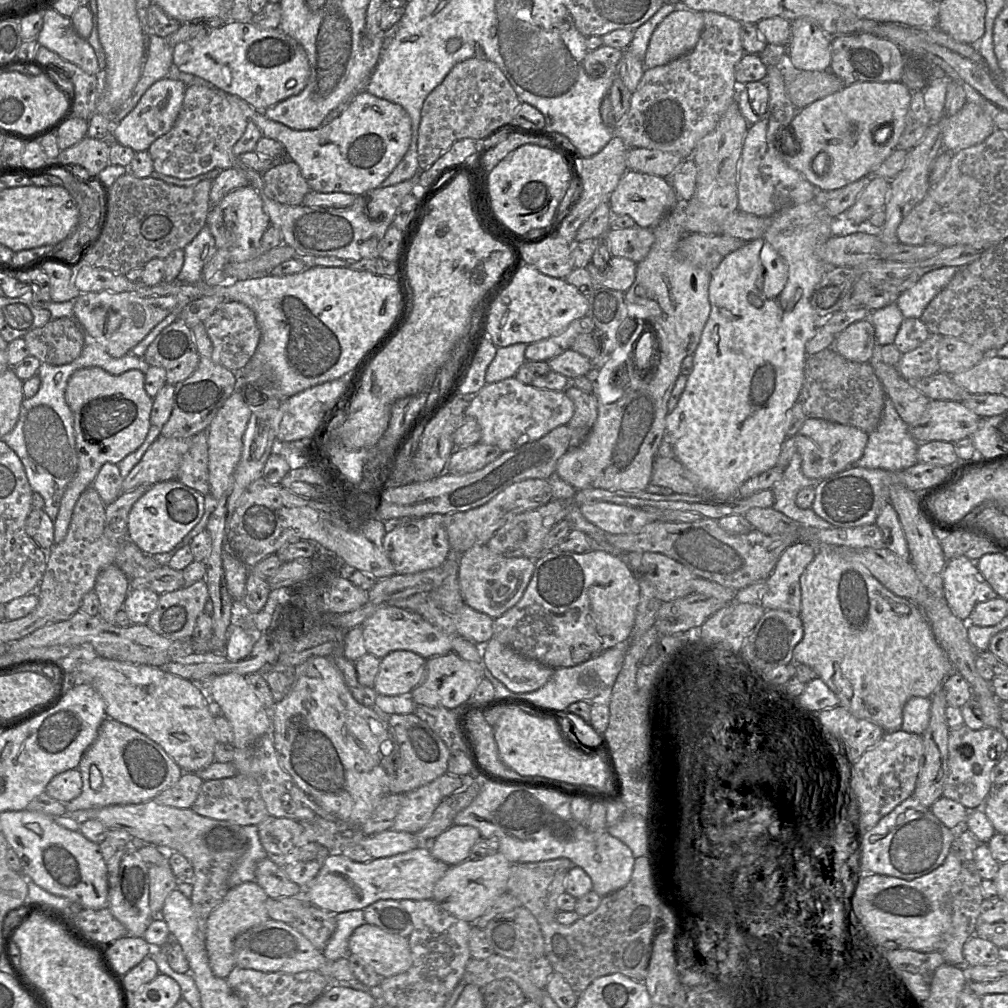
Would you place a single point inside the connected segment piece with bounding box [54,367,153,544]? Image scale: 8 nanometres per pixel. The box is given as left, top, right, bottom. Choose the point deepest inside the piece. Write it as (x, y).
(111, 414)

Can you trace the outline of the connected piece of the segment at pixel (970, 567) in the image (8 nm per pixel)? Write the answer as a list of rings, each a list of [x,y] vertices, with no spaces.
[[[966,556],[949,559],[943,570],[943,596],[959,619],[968,620],[974,606],[997,597],[976,562]]]

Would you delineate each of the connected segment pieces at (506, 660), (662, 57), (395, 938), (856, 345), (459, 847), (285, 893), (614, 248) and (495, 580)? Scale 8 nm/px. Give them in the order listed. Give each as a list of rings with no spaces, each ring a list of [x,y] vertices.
[[[494,638],[482,647],[482,665],[514,693],[538,690],[555,670],[521,655]]]
[[[680,7],[666,16],[651,35],[643,65],[646,69],[665,65],[696,46],[704,26],[703,12]]]
[[[366,923],[351,934],[348,953],[361,959],[382,979],[402,974],[412,965],[408,938]]]
[[[869,320],[850,324],[835,339],[834,349],[844,358],[855,362],[870,362],[876,343],[875,328]]]
[[[453,824],[436,837],[428,849],[435,859],[453,866],[468,859],[472,846],[480,838],[481,834],[475,827]]]
[[[269,858],[259,861],[255,868],[255,882],[273,899],[297,897],[301,888],[293,883],[285,873]]]
[[[635,225],[626,229],[609,229],[607,239],[612,256],[639,263],[649,253],[655,237],[652,229]]]
[[[486,545],[470,548],[459,557],[457,573],[459,587],[464,604],[472,609],[487,614],[493,620],[512,608],[523,596],[533,574],[535,558],[508,558],[492,552]]]

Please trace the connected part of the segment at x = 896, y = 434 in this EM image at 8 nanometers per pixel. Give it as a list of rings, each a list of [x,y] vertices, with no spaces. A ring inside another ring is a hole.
[[[884,390],[884,408],[881,414],[881,420],[878,427],[869,433],[868,443],[863,455],[856,462],[848,465],[846,470],[852,468],[883,469],[888,471],[902,471],[917,464],[919,443],[912,437],[909,426],[902,420],[898,414],[889,395],[885,395]]]

